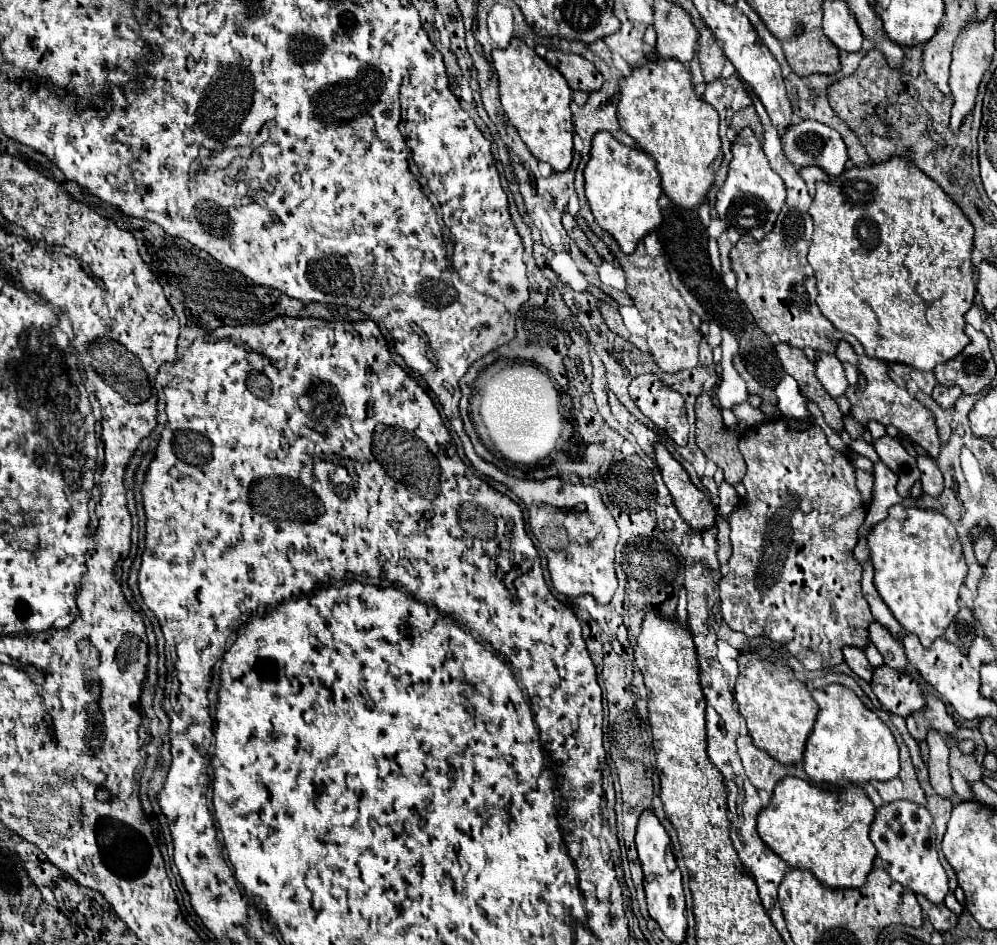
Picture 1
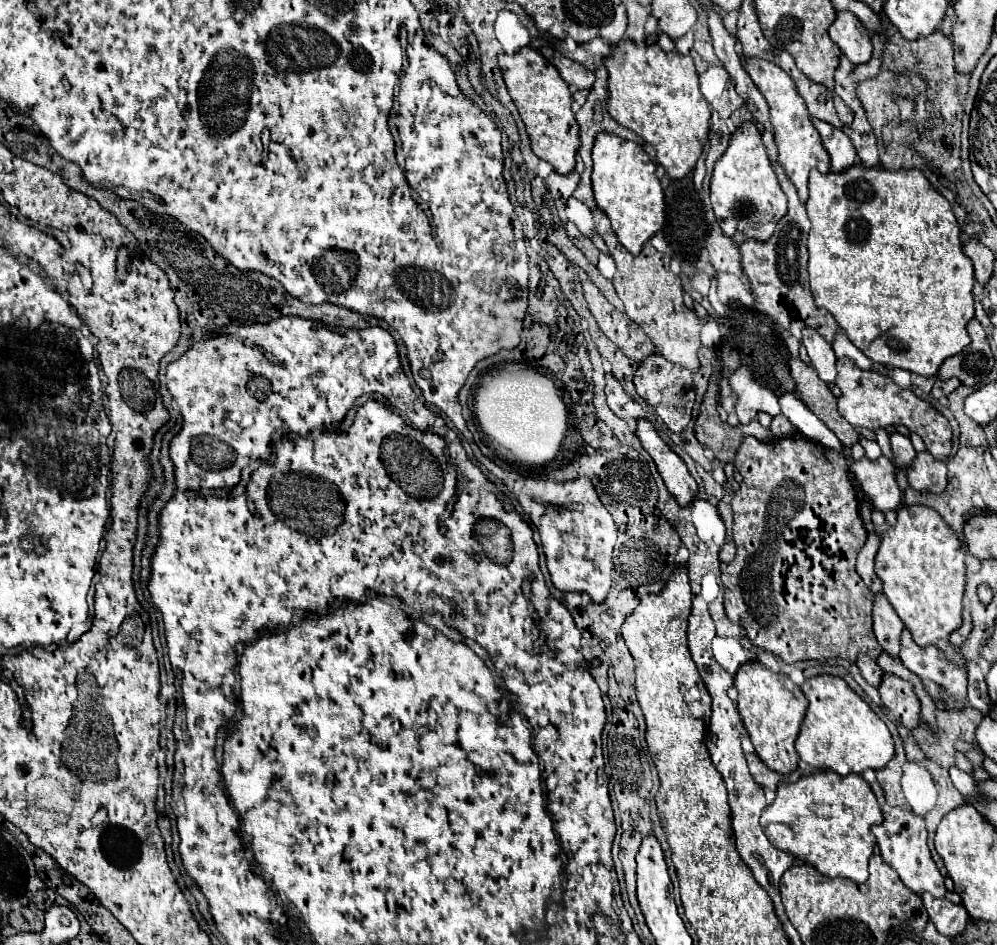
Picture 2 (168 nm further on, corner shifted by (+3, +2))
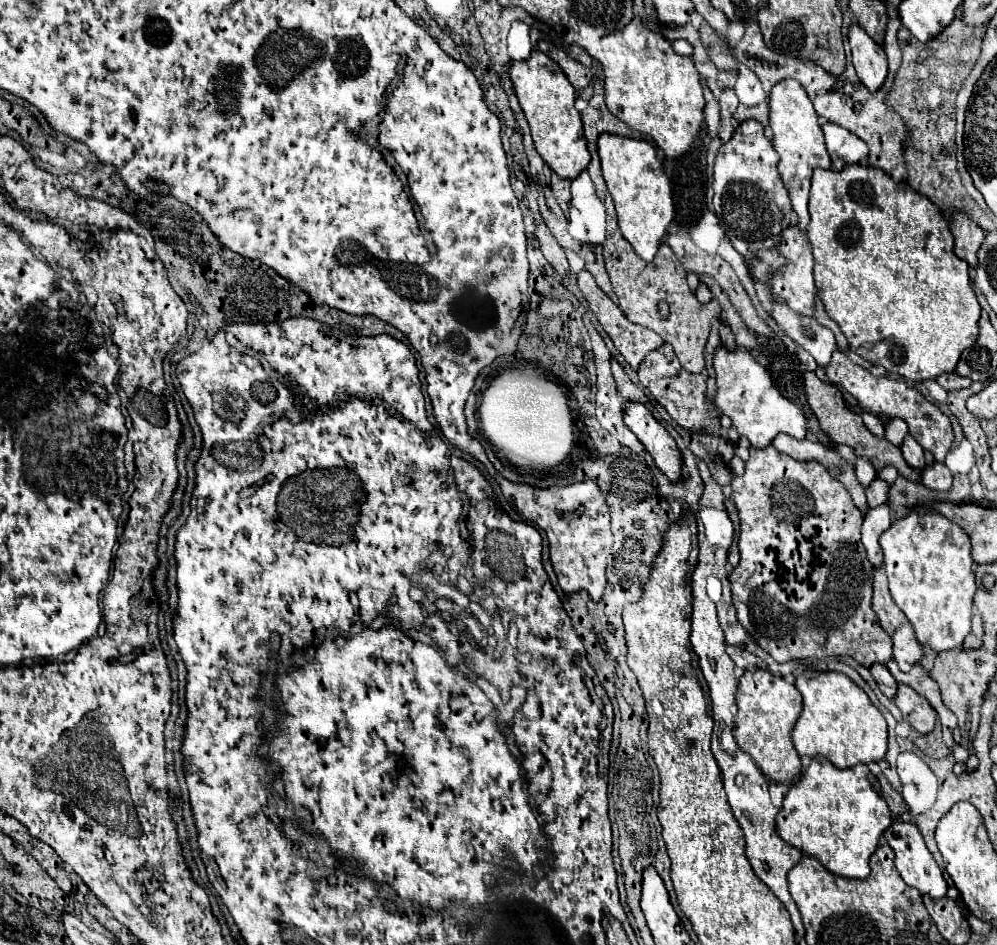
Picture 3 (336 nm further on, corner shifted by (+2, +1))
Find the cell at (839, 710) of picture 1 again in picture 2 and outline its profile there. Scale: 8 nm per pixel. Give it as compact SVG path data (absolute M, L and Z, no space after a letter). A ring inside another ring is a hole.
M818 675L802 685L810 705L796 739L796 751L802 761L816 769L830 769L838 775L862 773L866 769L884 769L894 757L894 741L886 723L862 701L846 681L834 675Z

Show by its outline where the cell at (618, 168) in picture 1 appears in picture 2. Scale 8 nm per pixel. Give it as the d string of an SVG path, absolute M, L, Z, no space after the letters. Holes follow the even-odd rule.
M598 133L592 149L592 189L596 205L608 215L620 243L638 255L642 245L664 225L664 193L650 155L634 141L624 141L610 133Z

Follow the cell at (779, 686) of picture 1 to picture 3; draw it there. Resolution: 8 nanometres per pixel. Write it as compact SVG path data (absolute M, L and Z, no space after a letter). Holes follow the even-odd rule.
M767 670L745 672L739 678L737 688L737 716L735 716L735 740L743 752L747 752L761 772L777 784L791 784L801 774L801 760L791 742L791 730L801 714L799 690Z

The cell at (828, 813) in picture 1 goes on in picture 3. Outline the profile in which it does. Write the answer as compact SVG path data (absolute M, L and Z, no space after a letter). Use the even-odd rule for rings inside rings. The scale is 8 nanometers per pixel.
M813 758L807 770L801 774L801 778L789 788L783 800L783 808L777 814L777 832L779 836L791 844L797 846L801 852L815 856L829 872L837 876L847 878L867 878L869 876L869 858L873 856L879 838L887 826L891 826L891 814L887 808L885 798L879 794L873 774L865 764L857 764L847 770L835 768L827 758L823 758L823 764L819 758Z

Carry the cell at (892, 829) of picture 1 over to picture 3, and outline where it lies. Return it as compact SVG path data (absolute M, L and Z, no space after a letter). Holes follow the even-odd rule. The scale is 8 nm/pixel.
M893 822L885 830L885 840L895 850L895 868L901 874L905 884L917 888L921 894L929 894L931 898L943 898L947 894L947 882L943 878L943 872L939 870L937 862L933 860L931 852L927 850L927 846L923 842L923 836L919 834L919 830L913 824L909 824L909 822Z

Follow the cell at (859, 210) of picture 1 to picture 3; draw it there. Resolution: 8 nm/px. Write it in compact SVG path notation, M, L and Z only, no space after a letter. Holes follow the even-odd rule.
M851 164L851 166L845 166L841 172L823 170L823 168L813 170L809 214L811 214L811 222L807 226L807 238L811 242L811 250L813 250L813 258L815 258L815 266L813 266L815 286L821 296L821 302L825 306L825 312L829 314L829 318L833 318L839 324L841 332L845 334L845 338L849 342L849 348L853 352L857 352L861 358L865 358L873 364L881 364L887 372L899 374L899 376L903 376L907 380L915 380L915 382L933 380L939 374L955 372L961 352L965 348L973 346L973 342L977 340L977 332L979 332L977 320L981 316L981 306L979 306L975 290L971 286L967 262L957 258L953 252L953 234L949 232L949 224L947 224L945 216L941 214L941 210L927 196L923 196L923 194L915 192L911 186L907 186L907 182L895 182L887 172L873 168L873 166Z

